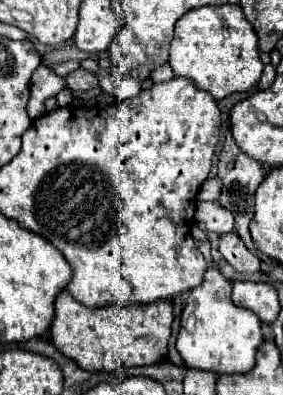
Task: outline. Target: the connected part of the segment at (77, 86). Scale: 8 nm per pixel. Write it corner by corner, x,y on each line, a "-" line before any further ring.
78,68
66,78
66,84
74,92
90,92
90,90
100,88
100,78
84,68

